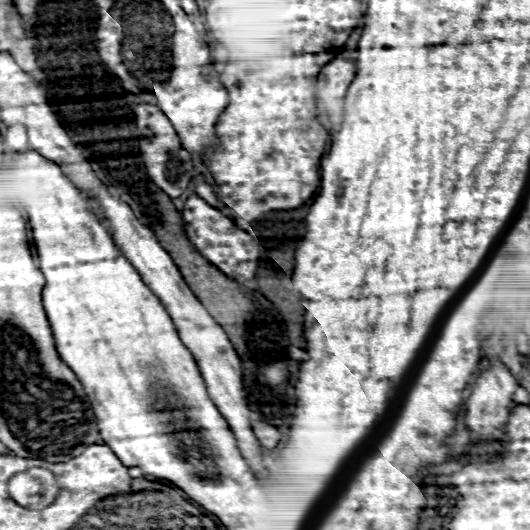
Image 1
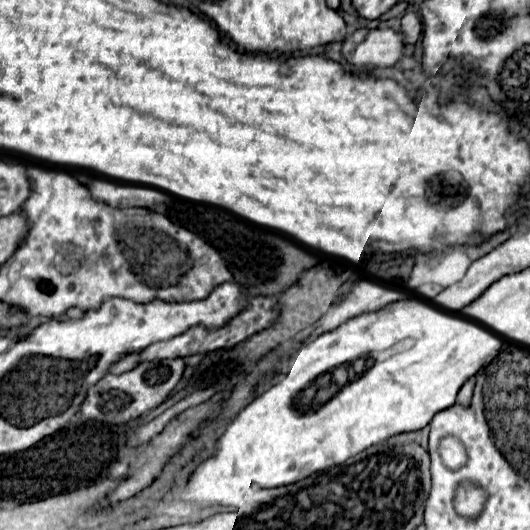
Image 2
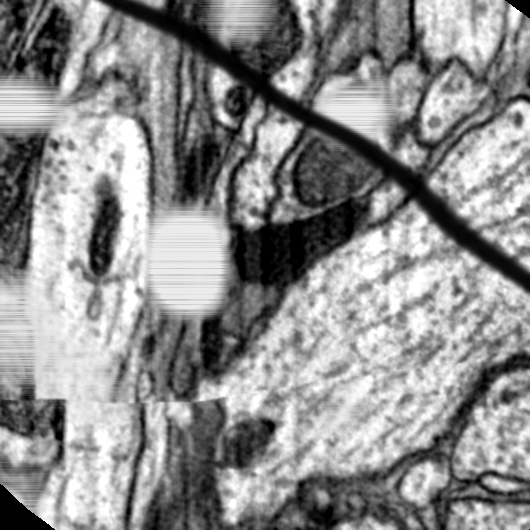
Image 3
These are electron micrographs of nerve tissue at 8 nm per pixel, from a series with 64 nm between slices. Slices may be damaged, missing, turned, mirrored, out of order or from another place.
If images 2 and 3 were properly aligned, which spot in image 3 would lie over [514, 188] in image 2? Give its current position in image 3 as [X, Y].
[204, 500]

